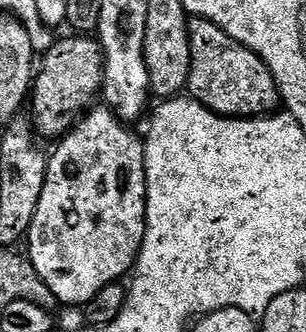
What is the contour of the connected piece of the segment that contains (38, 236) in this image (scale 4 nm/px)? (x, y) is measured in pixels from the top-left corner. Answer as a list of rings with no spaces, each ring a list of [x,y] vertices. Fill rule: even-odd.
[[[98,106],[87,110],[86,114],[71,126],[70,130],[62,136],[60,142],[55,146],[59,147],[52,151],[49,156],[50,164],[48,165],[48,177],[44,181],[44,193],[40,193],[40,205],[36,205],[36,217],[32,217],[28,236],[28,244],[30,243],[29,261],[36,269],[36,273],[40,273],[44,285],[48,285],[48,289],[52,289],[52,293],[62,305],[66,305],[66,303],[84,305],[89,299],[96,297],[96,293],[100,293],[100,289],[104,289],[104,285],[119,282],[123,278],[121,275],[125,271],[127,274],[138,262],[138,251],[142,247],[146,232],[146,144],[139,136],[137,139],[129,131],[131,128],[118,118],[110,107]]]

